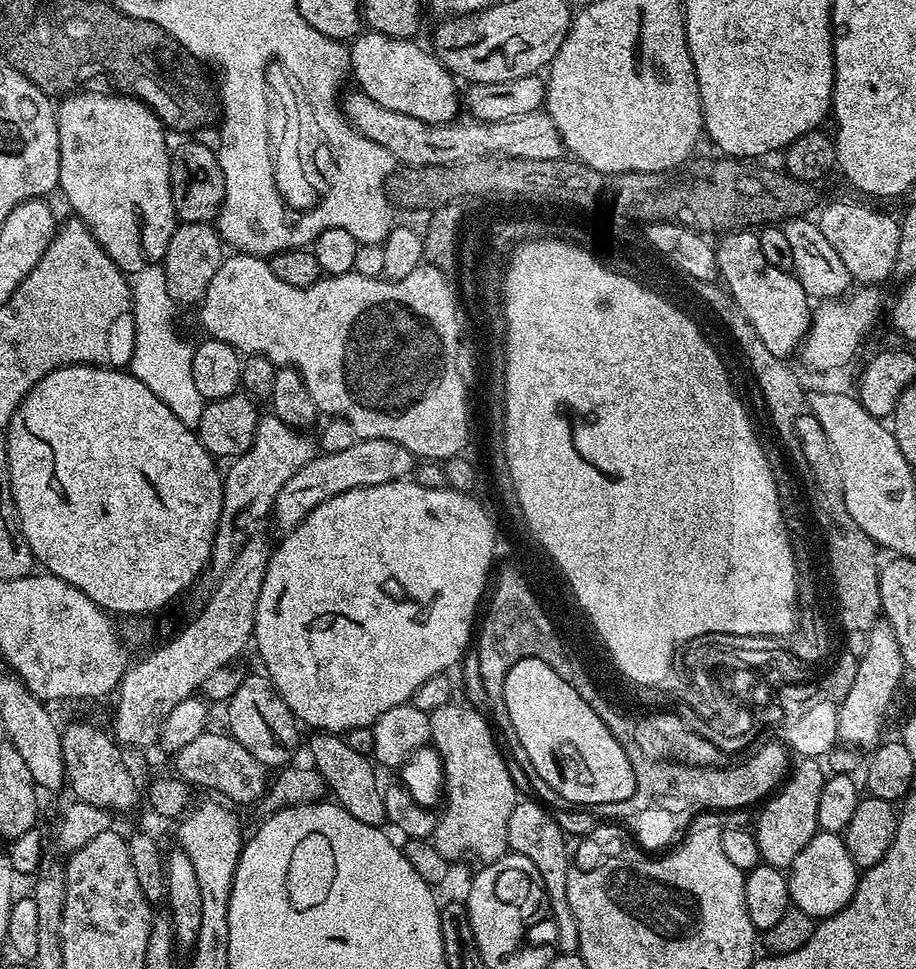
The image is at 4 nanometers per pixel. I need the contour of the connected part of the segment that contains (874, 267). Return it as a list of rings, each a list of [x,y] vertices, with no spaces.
[[[832,204],[818,216],[818,223],[827,241],[845,262],[853,281],[864,286],[880,286],[888,275],[891,277],[895,273],[900,241],[900,220],[897,217],[875,212],[864,204]]]

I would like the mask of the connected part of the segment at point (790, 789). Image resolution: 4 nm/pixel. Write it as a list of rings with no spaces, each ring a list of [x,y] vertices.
[[[800,758],[791,765],[786,779],[763,801],[764,809],[754,823],[756,841],[763,863],[781,870],[792,867],[794,858],[818,831],[818,798],[826,779],[826,768],[819,759]]]

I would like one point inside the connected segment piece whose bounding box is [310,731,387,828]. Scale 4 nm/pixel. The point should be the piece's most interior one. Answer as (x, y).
(348, 775)

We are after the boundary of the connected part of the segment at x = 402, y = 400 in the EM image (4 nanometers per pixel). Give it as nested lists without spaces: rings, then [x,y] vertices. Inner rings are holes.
[[[232,254],[225,259],[218,274],[214,274],[214,282],[210,282],[203,300],[198,304],[198,310],[200,310],[200,324],[208,331],[205,333],[211,339],[226,342],[244,356],[264,356],[271,364],[299,368],[300,376],[306,382],[306,390],[310,390],[310,398],[317,409],[325,417],[340,416],[346,422],[350,422],[350,426],[354,426],[354,434],[357,438],[361,440],[382,438],[390,442],[398,442],[398,446],[406,446],[406,450],[410,450],[413,457],[421,461],[443,462],[451,456],[461,455],[470,440],[470,433],[466,431],[464,424],[464,387],[458,363],[459,314],[462,311],[462,304],[461,301],[455,300],[452,291],[449,291],[450,285],[441,279],[441,275],[432,271],[432,264],[422,263],[420,267],[410,270],[410,274],[406,274],[406,278],[401,280],[366,278],[362,274],[351,271],[341,276],[325,275],[310,286],[299,288],[289,286],[286,282],[278,282],[267,259]]]

